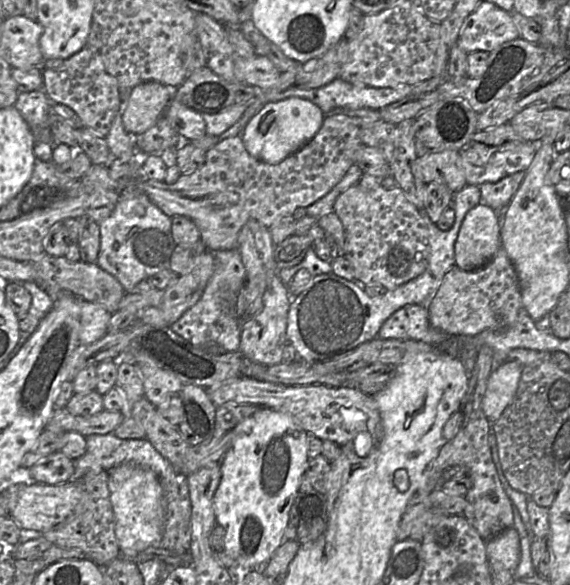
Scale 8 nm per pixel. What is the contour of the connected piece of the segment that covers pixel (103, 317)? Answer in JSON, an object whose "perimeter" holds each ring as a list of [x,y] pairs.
{"perimeter":[[[76,298],[80,309],[80,345],[88,345],[107,334],[111,313],[100,305]]]}

